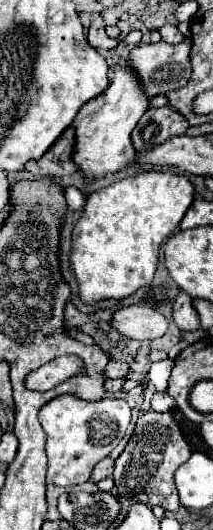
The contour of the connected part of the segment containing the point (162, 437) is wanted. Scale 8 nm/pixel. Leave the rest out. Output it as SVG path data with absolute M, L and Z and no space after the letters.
M148 411L140 415L126 449L116 459L114 483L118 495L128 501L140 501L150 507L162 505L166 511L176 511L180 507L180 501L178 501L178 489L174 485L174 473L184 461L190 459L190 455L192 451L186 439L182 437L172 413Z

